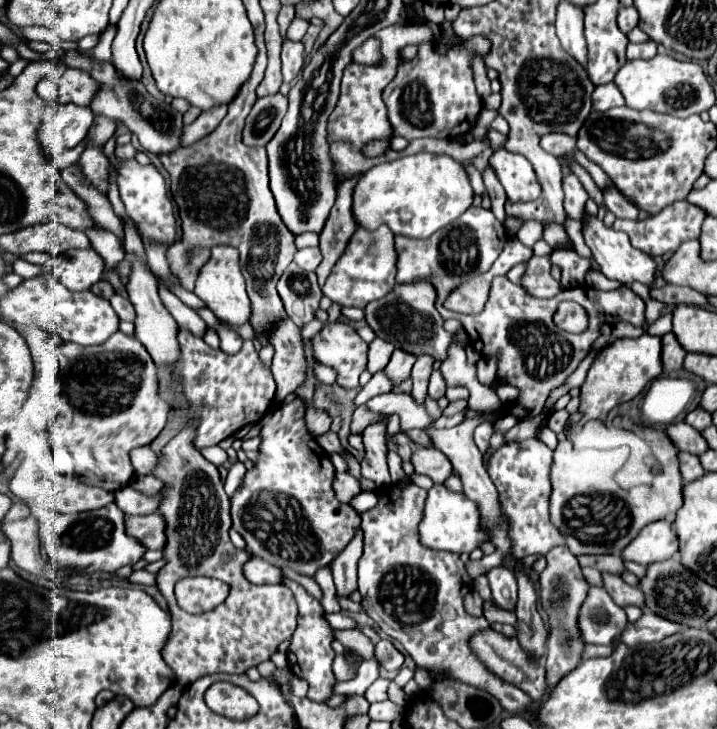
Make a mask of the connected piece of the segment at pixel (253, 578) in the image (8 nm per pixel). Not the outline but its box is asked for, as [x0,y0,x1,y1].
[244,554,282,584]

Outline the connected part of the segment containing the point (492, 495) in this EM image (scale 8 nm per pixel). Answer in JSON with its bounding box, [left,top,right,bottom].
[430,416,512,580]

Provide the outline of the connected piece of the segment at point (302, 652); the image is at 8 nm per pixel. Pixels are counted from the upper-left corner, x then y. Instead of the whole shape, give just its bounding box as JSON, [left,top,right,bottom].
[282,576,336,702]

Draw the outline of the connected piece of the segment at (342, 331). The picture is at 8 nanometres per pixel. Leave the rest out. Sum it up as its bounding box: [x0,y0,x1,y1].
[312,322,368,388]

